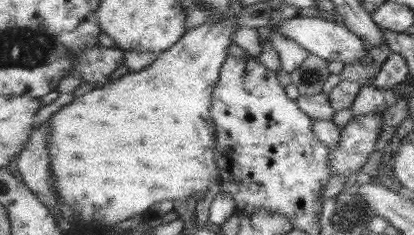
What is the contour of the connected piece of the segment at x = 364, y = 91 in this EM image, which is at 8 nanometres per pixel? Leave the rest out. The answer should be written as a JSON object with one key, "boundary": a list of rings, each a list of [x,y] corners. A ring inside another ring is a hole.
{"boundary":[[[362,85],[350,106],[352,118],[366,115],[366,113],[382,113],[384,109],[394,105],[394,101],[396,101],[394,90]]]}

